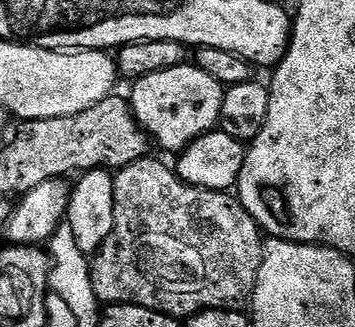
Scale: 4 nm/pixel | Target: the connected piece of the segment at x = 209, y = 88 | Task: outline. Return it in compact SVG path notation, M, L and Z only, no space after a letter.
M195 64L151 72L132 83L133 95L127 101L133 108L141 129L165 150L180 152L188 148L199 136L209 133L221 121L223 96L226 87L215 76L207 76Z

